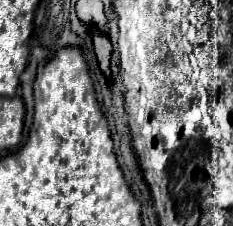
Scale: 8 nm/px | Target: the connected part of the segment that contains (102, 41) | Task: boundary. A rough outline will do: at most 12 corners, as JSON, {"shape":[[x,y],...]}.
{"shape":[[94,30],[94,50],[100,70],[110,82],[112,44],[106,34]]}

